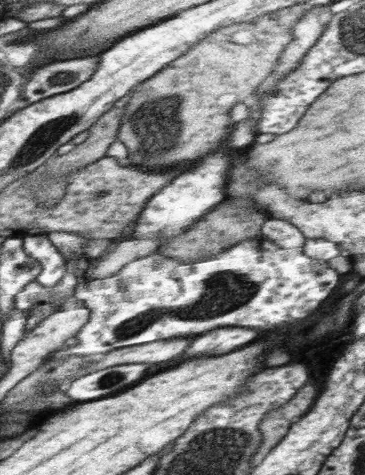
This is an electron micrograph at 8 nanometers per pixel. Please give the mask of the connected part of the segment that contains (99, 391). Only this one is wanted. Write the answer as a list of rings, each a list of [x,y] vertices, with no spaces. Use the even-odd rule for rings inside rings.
[[[140,363],[140,365],[118,365],[118,367],[94,371],[90,375],[76,379],[66,393],[74,401],[94,401],[94,399],[110,397],[144,379],[148,369],[150,365]]]

